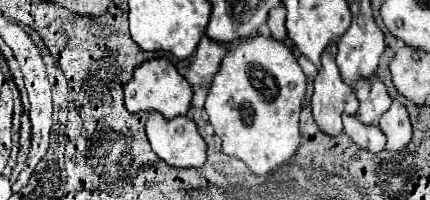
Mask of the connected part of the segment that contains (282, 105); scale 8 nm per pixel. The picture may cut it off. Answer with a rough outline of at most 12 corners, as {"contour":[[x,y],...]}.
{"contour":[[237,39],[205,111],[255,175],[299,147],[305,73],[285,41]]}

